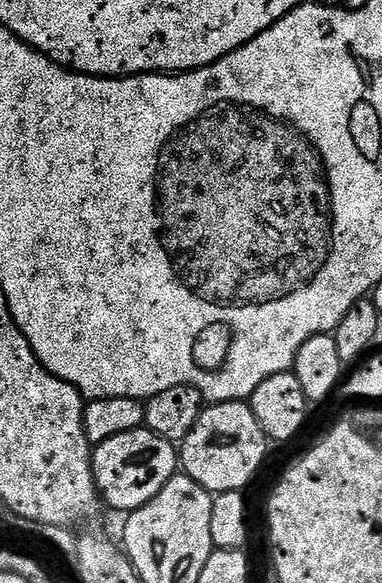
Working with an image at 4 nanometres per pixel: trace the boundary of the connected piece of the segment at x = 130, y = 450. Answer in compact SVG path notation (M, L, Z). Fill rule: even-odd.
M140 429L132 432L124 432L121 436L112 436L112 440L104 440L93 447L94 482L98 485L98 493L103 503L107 502L114 510L129 512L139 510L168 480L172 480L180 470L180 454L175 443L156 436L151 430Z

